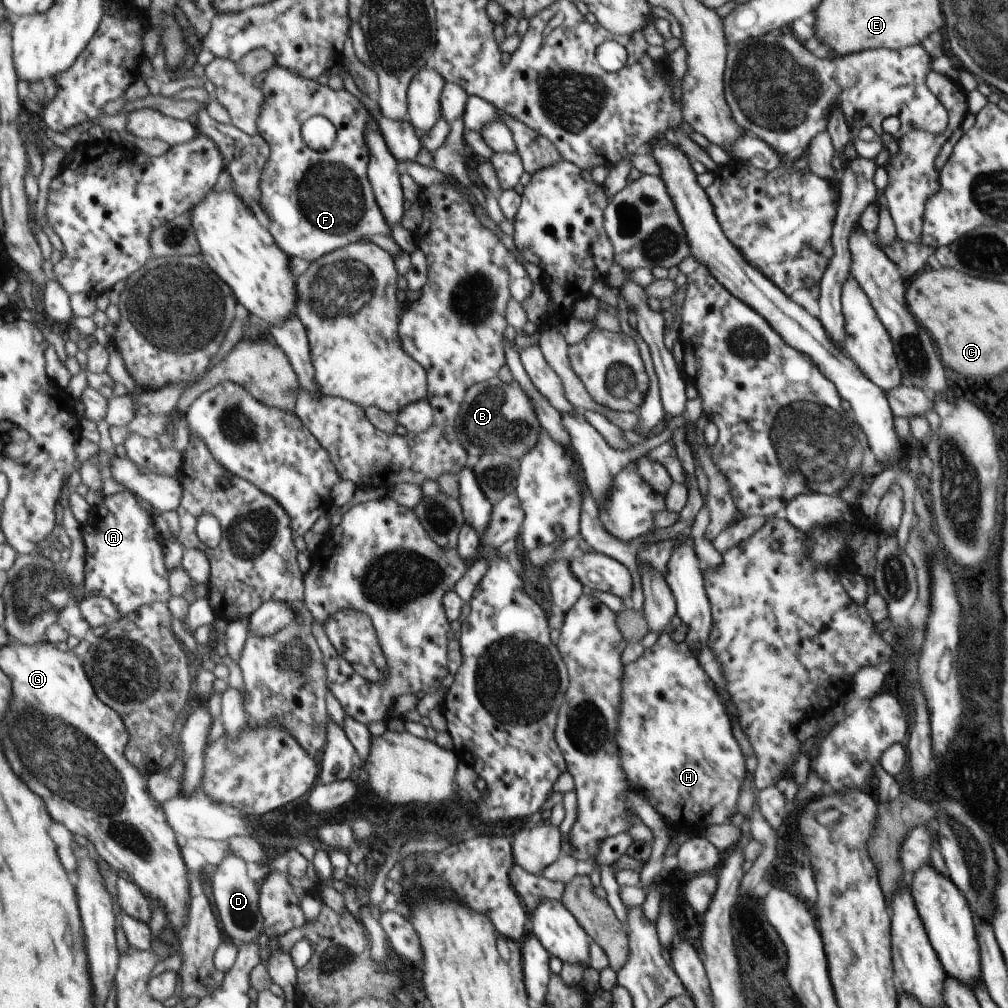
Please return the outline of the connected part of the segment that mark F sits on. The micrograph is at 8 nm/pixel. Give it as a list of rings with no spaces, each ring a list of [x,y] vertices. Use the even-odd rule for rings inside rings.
[[[277,65],[268,71],[261,86],[266,96],[266,104],[260,118],[259,133],[264,136],[265,143],[269,143],[272,148],[272,157],[264,161],[264,173],[259,179],[262,188],[261,208],[269,216],[269,230],[277,244],[290,257],[297,256],[312,263],[334,250],[361,242],[361,238],[365,236],[393,236],[388,220],[377,202],[372,180],[369,180],[371,149],[366,138],[368,124],[372,118],[365,104],[349,90],[333,90],[331,86],[319,84],[319,81],[301,75],[297,76],[293,74],[293,70]],[[315,115],[329,118],[337,127],[338,137],[331,150],[316,151],[304,141],[303,125]]]

